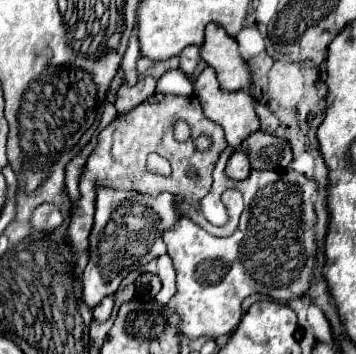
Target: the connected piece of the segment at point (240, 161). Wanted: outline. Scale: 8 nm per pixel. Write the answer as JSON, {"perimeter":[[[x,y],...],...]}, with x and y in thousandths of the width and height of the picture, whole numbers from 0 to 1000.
{"perimeter":[[[666,421],[666,427],[643,444],[638,472],[632,472],[632,489],[638,489],[649,506],[677,511],[677,506],[688,506],[688,500],[699,494],[699,483],[705,483],[705,472],[699,472],[694,438],[688,438],[677,421]]]}

